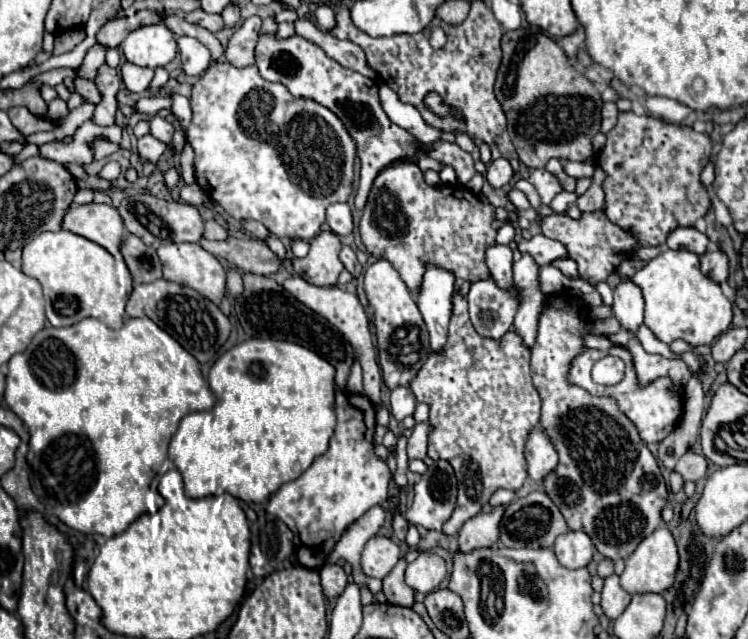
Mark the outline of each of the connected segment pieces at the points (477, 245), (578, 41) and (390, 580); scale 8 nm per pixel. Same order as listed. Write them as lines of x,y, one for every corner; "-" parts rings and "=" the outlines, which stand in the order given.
394,161
388,167
384,167
378,177
374,179
372,191
368,195
368,203
364,207
362,219
360,219
360,237
362,243
366,245
368,253
372,253
378,259
388,259
394,269
400,273
402,281
408,285
412,293
418,291
422,283
422,271
426,263
434,263
438,267
444,267
452,271
456,277
464,281
478,281
486,279
490,275
486,261
484,261
484,251
490,243
494,243
494,207
490,203
482,203
478,195
468,191
462,185
440,185
432,187
424,181
424,175
420,167
412,161
=
578,27
578,31
574,35
568,35
568,37
562,37
560,39
560,45
564,47
566,55
572,59
572,61
578,61
578,53
582,49
582,43
584,43
584,29
=
400,559
396,567
390,571
390,575
384,579
384,595
388,603
392,605
402,605
402,607
412,607
414,603
414,589
406,585
404,581
404,571
406,571
406,561

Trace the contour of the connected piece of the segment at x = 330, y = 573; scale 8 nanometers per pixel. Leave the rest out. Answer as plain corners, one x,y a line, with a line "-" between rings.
326,565
324,569
320,569
320,583
322,583
324,595
328,599
336,599
342,595
348,583
348,577
340,565

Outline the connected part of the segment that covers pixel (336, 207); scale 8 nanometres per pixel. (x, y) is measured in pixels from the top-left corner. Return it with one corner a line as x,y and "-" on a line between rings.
334,203
326,209
326,223
332,229
332,233
344,237
352,233
352,213
348,203

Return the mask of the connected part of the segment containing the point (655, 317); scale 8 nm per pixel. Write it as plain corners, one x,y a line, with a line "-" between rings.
666,249
656,259
648,261
646,267
632,279
644,293
644,323
664,343
672,343
674,339
682,337
692,347
710,345
730,327
732,301
722,293
716,281
700,271
698,255
692,251

